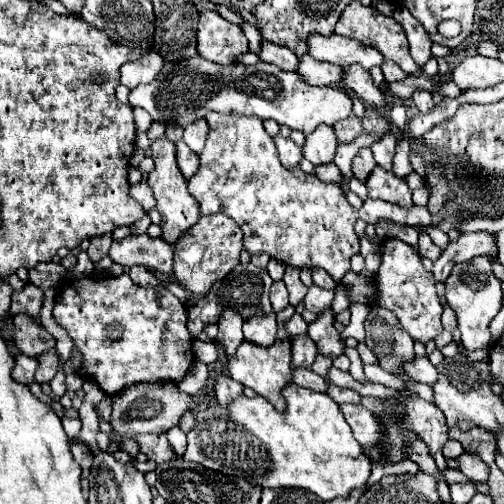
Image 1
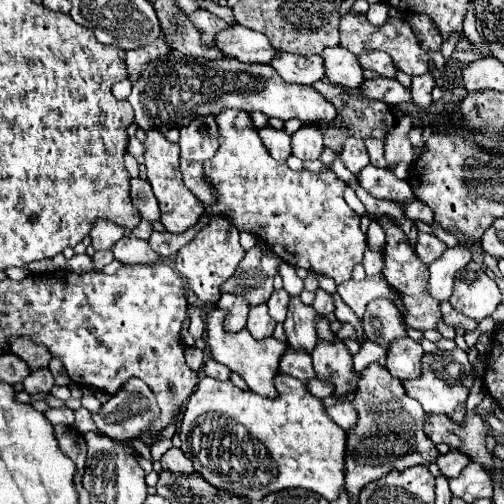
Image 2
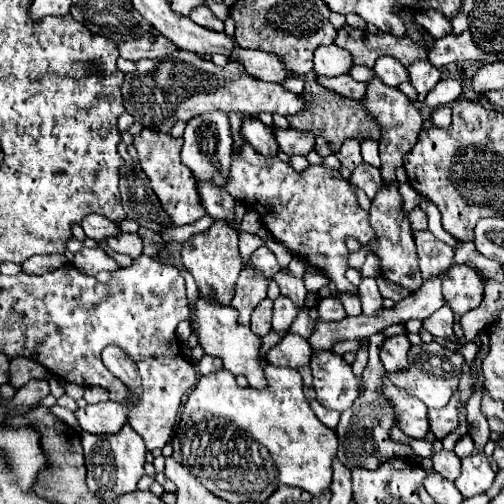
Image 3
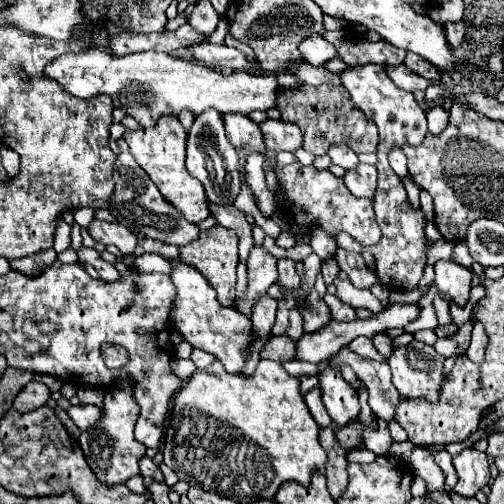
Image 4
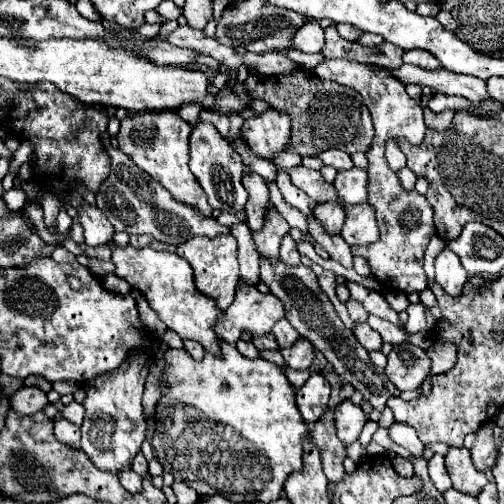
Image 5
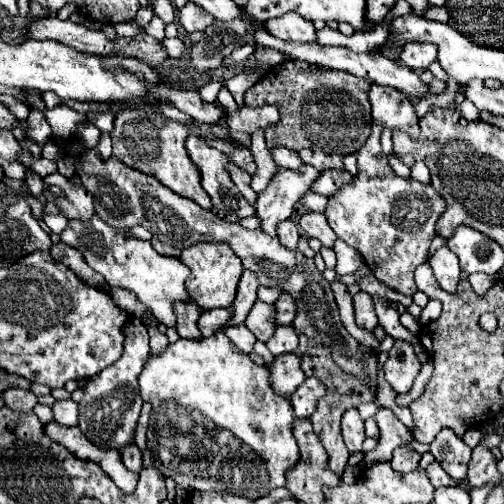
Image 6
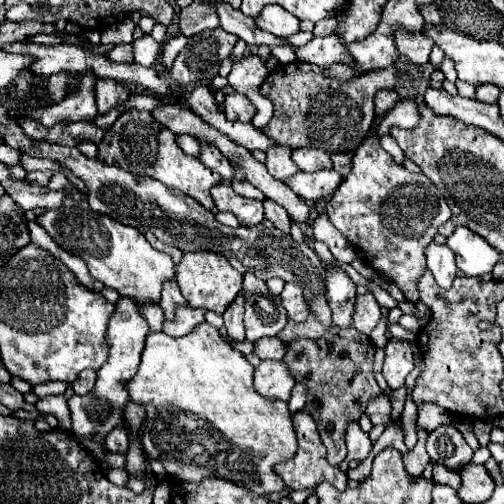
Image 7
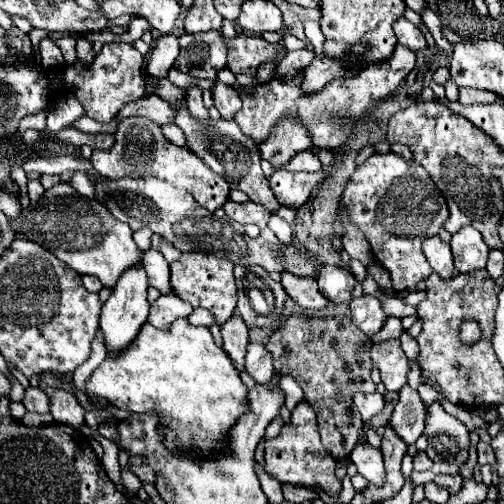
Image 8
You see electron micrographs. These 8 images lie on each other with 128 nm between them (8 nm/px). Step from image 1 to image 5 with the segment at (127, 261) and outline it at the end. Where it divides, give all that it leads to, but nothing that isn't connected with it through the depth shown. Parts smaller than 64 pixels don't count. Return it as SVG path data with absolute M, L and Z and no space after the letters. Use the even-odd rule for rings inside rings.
M84 202L78 210L78 218L80 224L84 228L84 238L88 246L100 246L100 244L108 244L114 236L114 228L108 222L108 218L104 216L104 212L100 212L96 206Z

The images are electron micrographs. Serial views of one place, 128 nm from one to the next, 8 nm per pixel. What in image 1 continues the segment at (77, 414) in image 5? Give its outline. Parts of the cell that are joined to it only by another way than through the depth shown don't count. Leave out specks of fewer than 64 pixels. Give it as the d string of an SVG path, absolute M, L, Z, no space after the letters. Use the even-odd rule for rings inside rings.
M172 382L134 384L114 396L110 426L122 438L134 438L138 434L162 434L172 426L180 424L184 412L188 412L190 408L190 402L192 402L192 396L178 392L176 384Z

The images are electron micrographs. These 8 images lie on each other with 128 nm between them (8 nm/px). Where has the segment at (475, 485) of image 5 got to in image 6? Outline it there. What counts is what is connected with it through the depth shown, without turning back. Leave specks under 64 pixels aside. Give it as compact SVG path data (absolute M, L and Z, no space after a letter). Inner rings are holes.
M444 428L444 430L438 432L438 436L434 438L434 442L430 444L430 452L434 456L442 456L440 458L440 466L464 490L468 490L468 486L466 486L466 470L468 470L472 448L462 438L458 438L450 428Z

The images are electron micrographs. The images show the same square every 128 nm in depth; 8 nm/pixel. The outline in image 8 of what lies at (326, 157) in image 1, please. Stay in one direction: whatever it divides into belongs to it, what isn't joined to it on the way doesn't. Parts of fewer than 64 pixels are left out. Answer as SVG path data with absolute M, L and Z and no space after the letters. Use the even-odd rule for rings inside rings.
M214 82L210 92L212 92L212 98L214 98L214 106L218 108L222 118L232 120L234 114L242 108L242 100L232 86L222 84L222 82Z

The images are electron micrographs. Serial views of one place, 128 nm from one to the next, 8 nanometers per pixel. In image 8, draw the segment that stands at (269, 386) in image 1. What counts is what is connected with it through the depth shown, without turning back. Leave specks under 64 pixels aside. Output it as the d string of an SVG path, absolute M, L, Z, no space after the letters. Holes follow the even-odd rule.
M66 182L46 190L40 200L30 202L28 208L22 206L20 216L16 220L8 218L8 224L16 236L48 248L58 260L62 260L78 274L98 276L100 282L108 288L116 284L126 268L140 264L144 258L144 252L136 246L128 224L116 220L108 208L104 208L104 204L84 198Z

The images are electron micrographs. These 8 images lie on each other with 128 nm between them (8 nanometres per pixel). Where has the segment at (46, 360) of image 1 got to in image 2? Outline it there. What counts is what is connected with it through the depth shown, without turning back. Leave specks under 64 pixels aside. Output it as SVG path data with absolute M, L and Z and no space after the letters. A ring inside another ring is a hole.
M44 368L44 370L36 370L36 372L32 372L26 380L24 380L24 390L30 394L30 396L34 396L34 394L48 394L50 390L52 390L52 386L54 386L54 378L52 378L52 374L50 374L50 370L48 368Z

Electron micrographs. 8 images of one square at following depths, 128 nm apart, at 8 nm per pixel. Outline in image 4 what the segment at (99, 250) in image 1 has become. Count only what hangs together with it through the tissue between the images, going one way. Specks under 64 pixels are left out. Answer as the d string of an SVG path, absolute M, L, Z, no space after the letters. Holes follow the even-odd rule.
M78 208L78 210L74 210L74 220L76 220L82 228L88 228L86 224L94 220L94 210L92 210L92 208Z

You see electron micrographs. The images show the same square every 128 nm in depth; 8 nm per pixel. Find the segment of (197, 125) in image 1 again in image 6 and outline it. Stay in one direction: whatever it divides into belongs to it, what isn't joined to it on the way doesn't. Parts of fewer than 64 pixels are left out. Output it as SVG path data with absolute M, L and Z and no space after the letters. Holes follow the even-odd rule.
M196 136L186 138L186 150L192 162L200 168L202 186L212 198L212 204L216 210L236 220L254 216L256 208L250 206L244 200L244 196L240 196L240 190L234 186L230 174L224 168L226 162L230 162L226 154L218 152L216 148L210 148L202 138L196 138Z

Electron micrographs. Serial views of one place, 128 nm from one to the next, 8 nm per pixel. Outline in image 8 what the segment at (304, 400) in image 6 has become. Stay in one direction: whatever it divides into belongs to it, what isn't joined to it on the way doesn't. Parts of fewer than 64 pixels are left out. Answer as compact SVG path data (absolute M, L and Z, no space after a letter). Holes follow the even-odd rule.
M280 376L280 388L284 392L284 406L288 410L292 410L304 398L302 388L296 384L296 380L292 380L292 376Z

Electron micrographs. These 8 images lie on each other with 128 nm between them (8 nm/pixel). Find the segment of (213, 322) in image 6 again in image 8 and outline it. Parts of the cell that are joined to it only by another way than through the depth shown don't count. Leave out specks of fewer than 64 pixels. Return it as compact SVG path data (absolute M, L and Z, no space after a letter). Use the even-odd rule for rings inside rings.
M160 296L158 300L154 300L150 304L150 316L148 320L156 326L156 328L168 328L176 318L186 318L194 308L180 300L178 296Z

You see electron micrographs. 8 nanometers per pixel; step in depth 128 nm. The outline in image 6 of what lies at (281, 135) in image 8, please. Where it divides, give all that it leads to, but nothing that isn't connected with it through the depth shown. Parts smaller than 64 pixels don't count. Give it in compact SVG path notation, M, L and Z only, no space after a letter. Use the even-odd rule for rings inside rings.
M300 166L298 170L278 168L268 188L258 194L256 216L262 220L262 230L270 236L276 236L276 226L280 220L286 220L294 212L296 200L300 200L310 184L320 172L312 166Z

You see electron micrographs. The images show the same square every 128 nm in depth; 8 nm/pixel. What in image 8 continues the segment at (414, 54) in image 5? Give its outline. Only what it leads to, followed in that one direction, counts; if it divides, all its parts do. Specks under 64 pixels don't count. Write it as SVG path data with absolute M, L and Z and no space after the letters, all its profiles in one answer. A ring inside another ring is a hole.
M404 16L394 22L394 32L396 32L398 44L408 46L408 48L412 48L412 50L422 50L422 48L426 48L424 34L422 34L412 22L408 22Z

